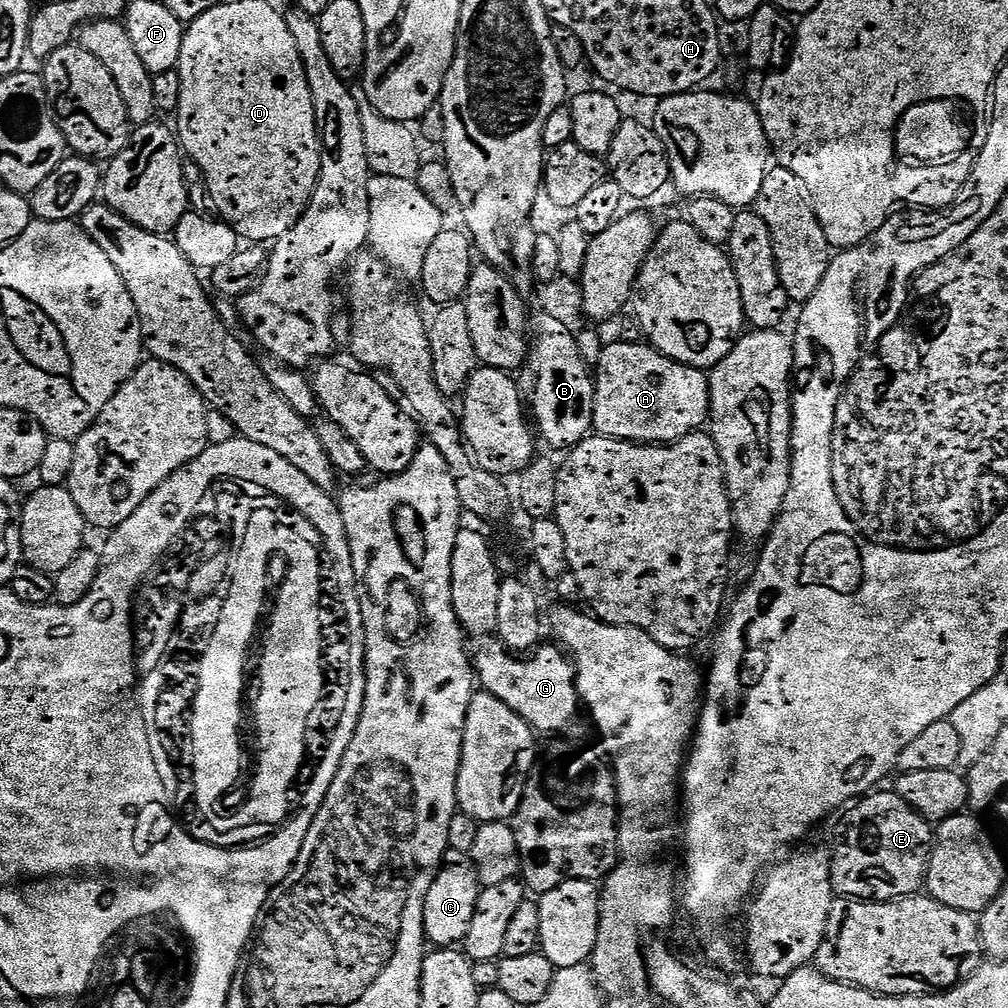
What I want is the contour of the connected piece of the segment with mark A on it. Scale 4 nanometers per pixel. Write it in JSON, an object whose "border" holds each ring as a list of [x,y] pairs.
{"border":[[[605,343],[600,361],[594,365],[595,394],[592,427],[599,435],[615,440],[629,440],[635,444],[672,444],[692,432],[701,431],[709,423],[710,390],[708,376],[699,368],[679,364],[663,356],[647,343]]]}

